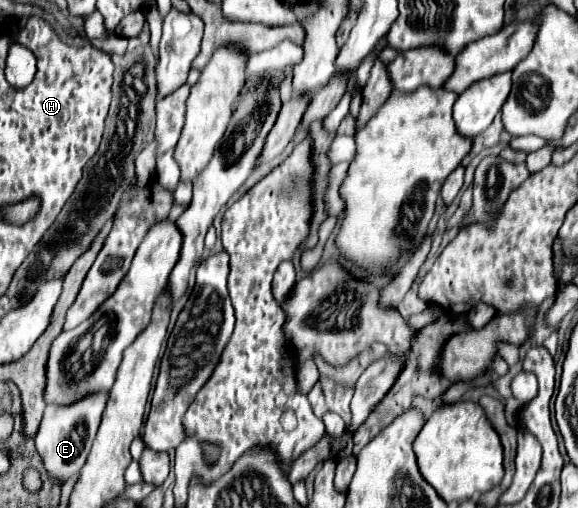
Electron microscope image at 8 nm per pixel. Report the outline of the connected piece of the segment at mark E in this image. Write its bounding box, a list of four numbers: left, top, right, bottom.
[35,393,109,483]

